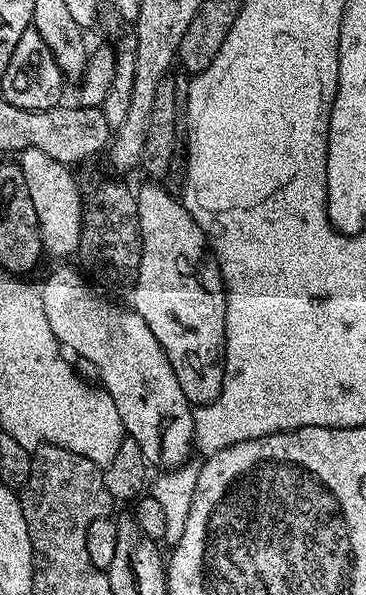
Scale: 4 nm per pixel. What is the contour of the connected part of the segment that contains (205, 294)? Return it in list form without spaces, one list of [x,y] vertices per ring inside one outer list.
[[[144,183],[148,184],[136,192],[142,262],[130,292],[130,304],[146,318],[146,326],[158,338],[158,346],[166,350],[166,358],[170,358],[170,366],[178,374],[178,386],[182,386],[189,404],[214,403],[223,388],[228,302],[220,261],[183,203],[160,185],[163,183]]]

